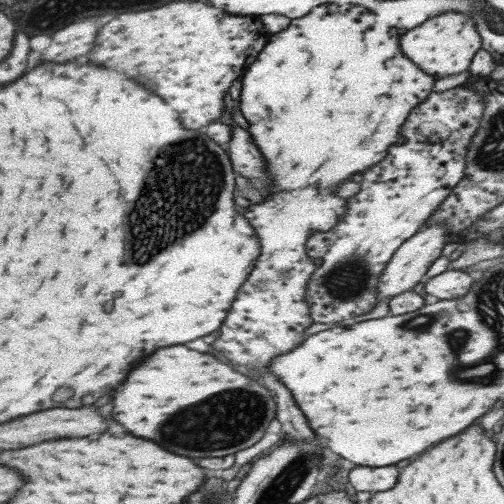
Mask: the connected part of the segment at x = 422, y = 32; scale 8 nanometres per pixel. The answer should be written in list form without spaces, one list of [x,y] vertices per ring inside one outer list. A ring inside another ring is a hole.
[[[445,12],[441,16],[429,18],[419,28],[413,28],[399,36],[399,50],[405,58],[417,64],[419,70],[433,76],[435,80],[443,80],[447,76],[469,72],[473,56],[481,50],[481,36],[477,34],[471,16],[459,12]]]

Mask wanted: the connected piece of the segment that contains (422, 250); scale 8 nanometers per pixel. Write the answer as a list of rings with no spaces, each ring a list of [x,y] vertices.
[[[431,226],[431,228],[423,228],[419,230],[415,236],[407,238],[407,242],[403,242],[395,254],[391,256],[391,260],[387,262],[387,266],[383,268],[383,274],[379,276],[379,282],[375,286],[375,298],[379,300],[391,300],[393,296],[411,292],[411,288],[419,282],[425,280],[427,268],[441,256],[441,248],[443,248],[443,236],[445,236],[445,228],[443,226]]]

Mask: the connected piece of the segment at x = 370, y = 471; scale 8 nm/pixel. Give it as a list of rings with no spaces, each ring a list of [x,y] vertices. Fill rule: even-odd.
[[[357,466],[349,472],[349,484],[357,492],[383,492],[395,486],[397,482],[397,470],[395,466],[381,466],[381,468],[367,468]]]

